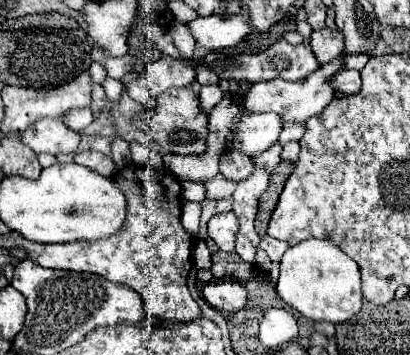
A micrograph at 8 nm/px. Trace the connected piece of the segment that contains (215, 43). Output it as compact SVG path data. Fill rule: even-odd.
M198 16L188 22L198 44L208 50L222 50L238 46L250 34L250 18L240 16Z

